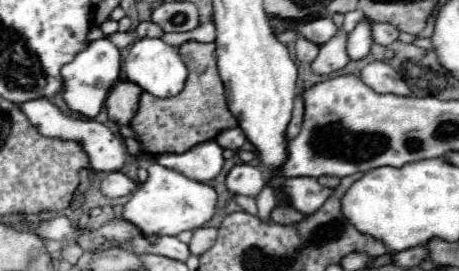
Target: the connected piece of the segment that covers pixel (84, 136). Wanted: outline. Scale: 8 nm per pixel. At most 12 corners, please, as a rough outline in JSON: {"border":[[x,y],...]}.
{"border":[[46,98],[20,104],[44,136],[78,140],[90,166],[116,172],[128,154],[104,124],[72,120]]}

